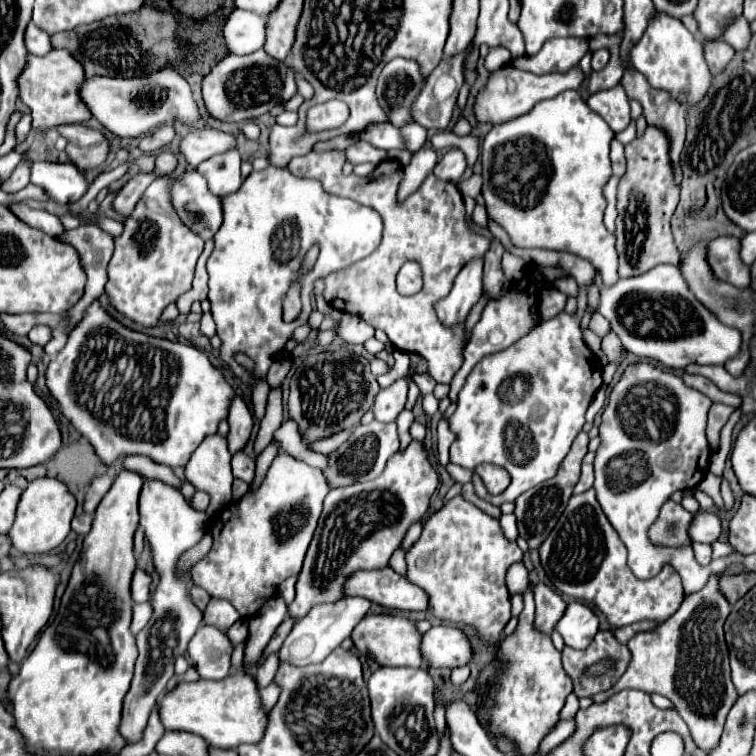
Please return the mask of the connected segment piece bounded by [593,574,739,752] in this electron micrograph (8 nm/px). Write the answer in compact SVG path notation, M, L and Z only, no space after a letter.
M713 574L703 590L687 594L679 606L679 612L675 612L671 620L665 620L651 632L637 632L627 644L633 654L627 672L611 690L595 694L593 702L603 702L611 698L611 694L625 688L637 688L649 694L657 692L673 702L673 708L685 720L695 744L703 752L717 748L723 734L725 716L739 696L731 682L729 652L723 636L723 624L731 606L719 592L717 584L719 578Z

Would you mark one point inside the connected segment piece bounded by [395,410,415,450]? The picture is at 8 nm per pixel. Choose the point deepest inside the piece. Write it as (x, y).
(404, 421)

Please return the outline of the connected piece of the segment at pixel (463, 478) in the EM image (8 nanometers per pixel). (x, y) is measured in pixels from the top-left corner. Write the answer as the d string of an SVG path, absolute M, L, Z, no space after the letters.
M447 464L447 472L449 472L451 478L453 478L455 482L459 482L459 484L467 484L467 482L471 482L471 478L473 478L473 470L467 470L467 468L457 466L457 464Z

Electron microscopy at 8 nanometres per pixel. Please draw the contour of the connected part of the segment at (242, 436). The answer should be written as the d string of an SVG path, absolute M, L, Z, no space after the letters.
M233 396L233 398L231 398L227 422L229 422L229 434L227 434L229 452L235 454L237 450L241 450L241 448L245 446L245 442L249 440L251 428L253 428L251 412L247 410L245 402L241 400L241 396Z

